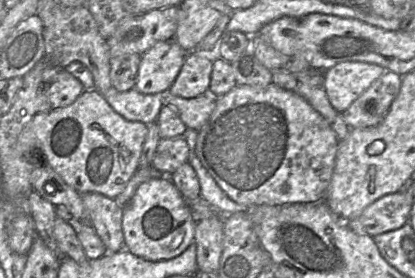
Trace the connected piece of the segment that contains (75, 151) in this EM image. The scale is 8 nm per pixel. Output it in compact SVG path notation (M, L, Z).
M88 89L66 107L34 115L20 133L17 145L25 157L39 152L45 162L80 194L95 192L114 199L138 169L147 133L148 126L145 123L126 120L114 111L102 94L95 89Z

